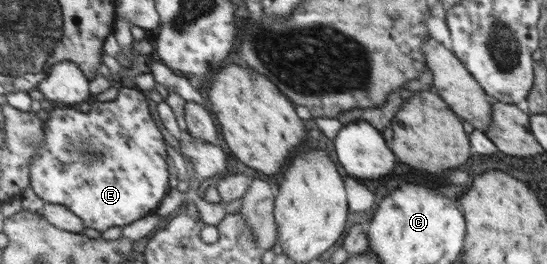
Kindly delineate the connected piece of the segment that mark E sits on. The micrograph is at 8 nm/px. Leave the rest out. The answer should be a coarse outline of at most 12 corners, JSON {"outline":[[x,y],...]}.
{"outline":[[143,95],[53,108],[31,187],[84,227],[169,189]]}

